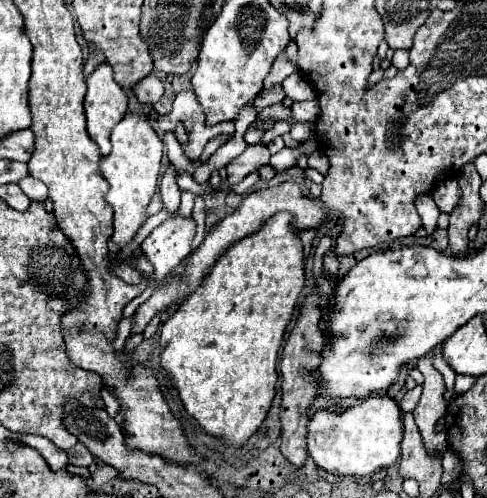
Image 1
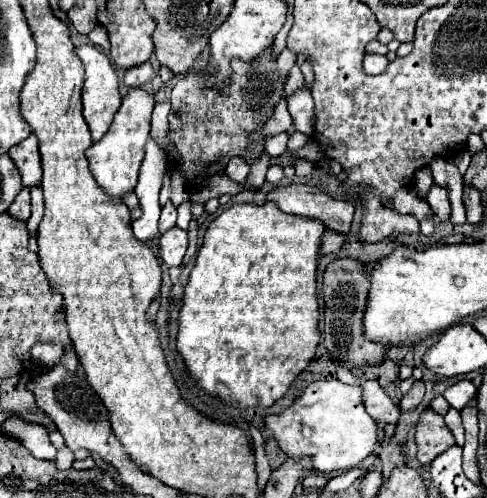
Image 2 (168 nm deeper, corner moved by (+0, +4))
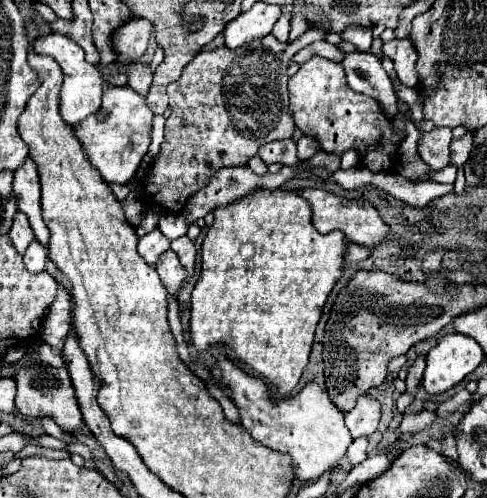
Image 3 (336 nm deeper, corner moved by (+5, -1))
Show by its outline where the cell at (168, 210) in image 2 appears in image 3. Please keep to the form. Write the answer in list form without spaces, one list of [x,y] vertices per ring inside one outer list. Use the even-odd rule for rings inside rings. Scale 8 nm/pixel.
[[[153,230],[139,240],[139,254],[145,258],[147,264],[155,266],[157,258],[169,250],[169,244],[171,242],[159,230]]]

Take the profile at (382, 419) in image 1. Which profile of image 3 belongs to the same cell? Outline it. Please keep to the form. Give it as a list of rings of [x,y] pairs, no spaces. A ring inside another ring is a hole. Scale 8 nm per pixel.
[[[223,350],[219,352],[217,368],[221,372],[219,380],[223,382],[223,386],[233,392],[233,402],[239,410],[239,426],[255,442],[271,450],[289,454],[297,464],[295,476],[299,480],[317,480],[335,462],[345,458],[345,452],[353,438],[343,424],[343,414],[335,410],[335,404],[329,400],[327,392],[317,386],[317,382],[309,382],[295,396],[275,398],[269,394],[269,387],[263,380],[245,374],[227,358]]]

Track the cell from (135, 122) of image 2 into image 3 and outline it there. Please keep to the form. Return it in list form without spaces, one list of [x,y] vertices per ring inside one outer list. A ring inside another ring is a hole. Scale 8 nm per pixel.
[[[109,86],[103,92],[101,108],[89,118],[85,118],[81,124],[77,124],[73,130],[83,142],[91,166],[95,166],[101,172],[103,180],[125,184],[135,176],[143,156],[147,154],[151,142],[151,122],[153,122],[153,112],[141,94],[137,94],[129,86],[119,86],[119,88]]]

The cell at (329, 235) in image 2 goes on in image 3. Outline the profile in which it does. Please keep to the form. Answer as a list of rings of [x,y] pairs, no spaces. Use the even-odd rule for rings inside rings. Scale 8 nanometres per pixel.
[[[347,244],[347,254],[345,254],[345,262],[361,262],[365,258],[371,256],[371,250],[359,244]]]

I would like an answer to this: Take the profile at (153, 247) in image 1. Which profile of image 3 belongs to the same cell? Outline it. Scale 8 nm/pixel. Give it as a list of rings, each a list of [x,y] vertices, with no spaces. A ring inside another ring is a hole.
[[[173,250],[163,252],[159,256],[159,262],[155,268],[157,268],[157,274],[169,294],[175,294],[187,276],[187,270],[181,266],[181,262]]]

